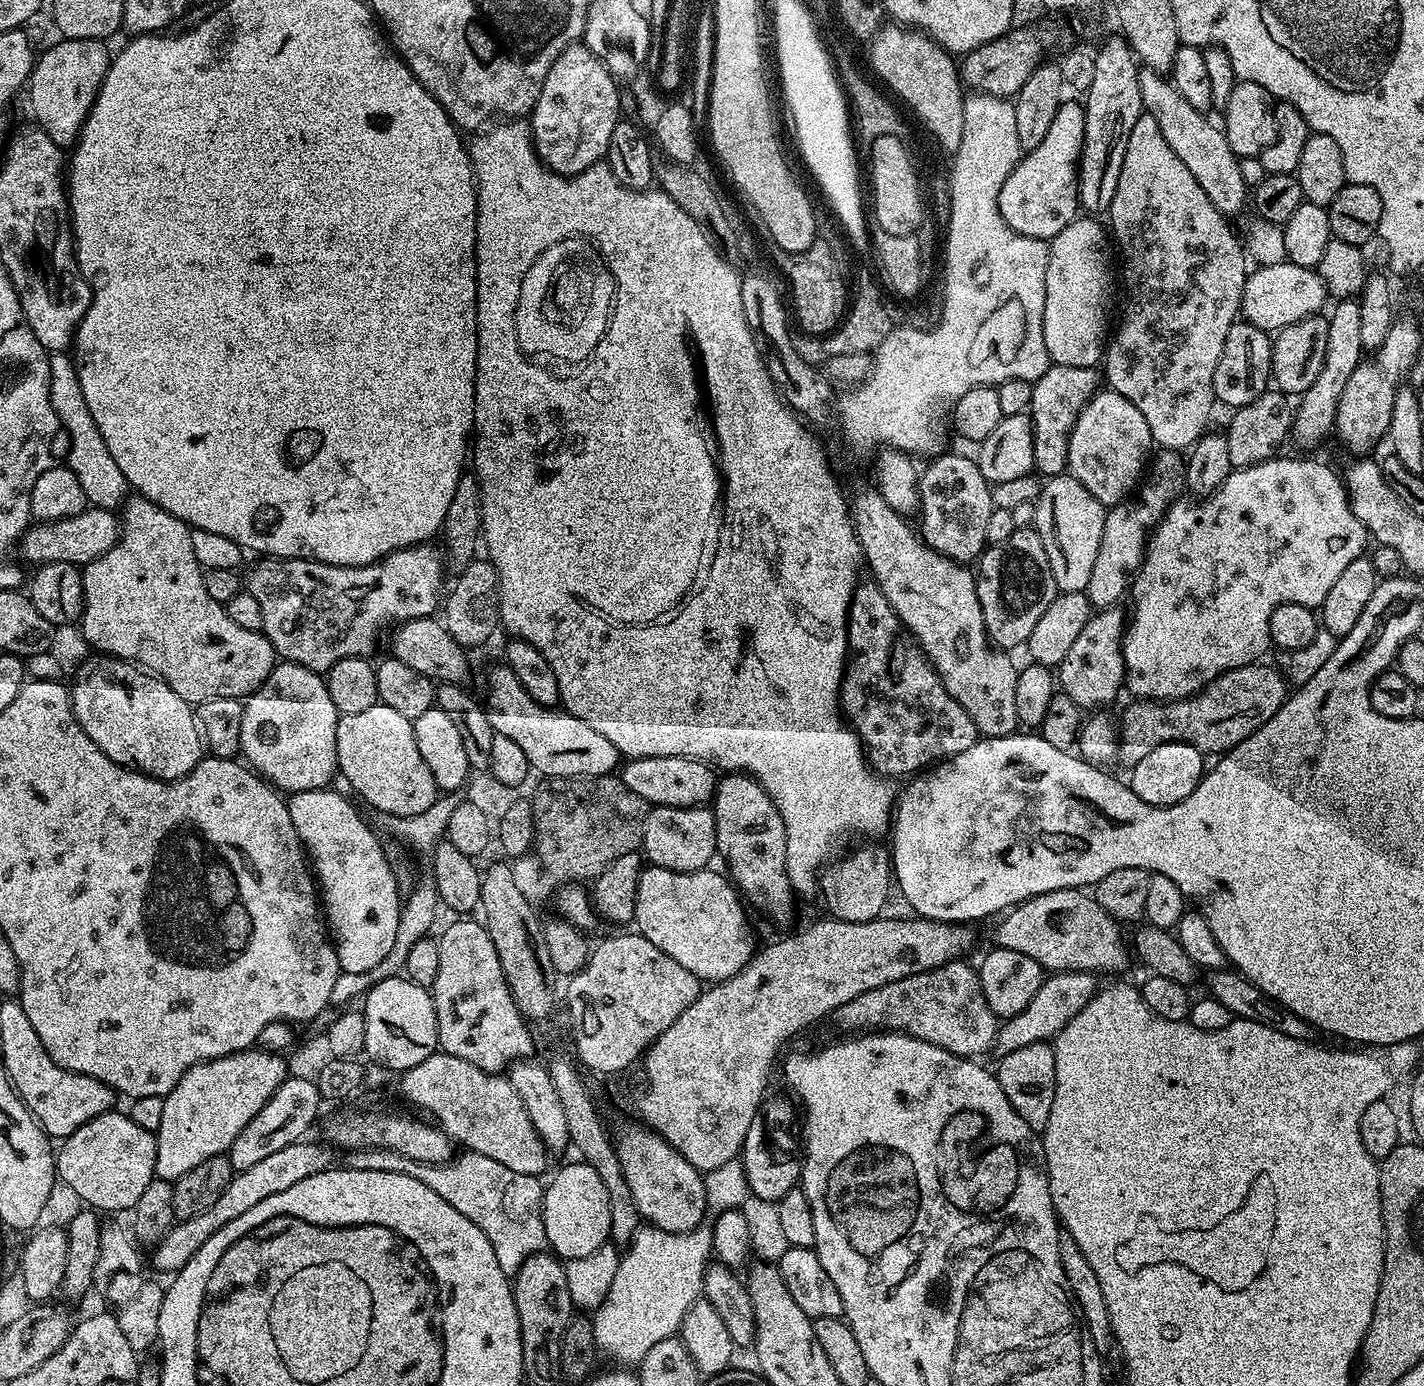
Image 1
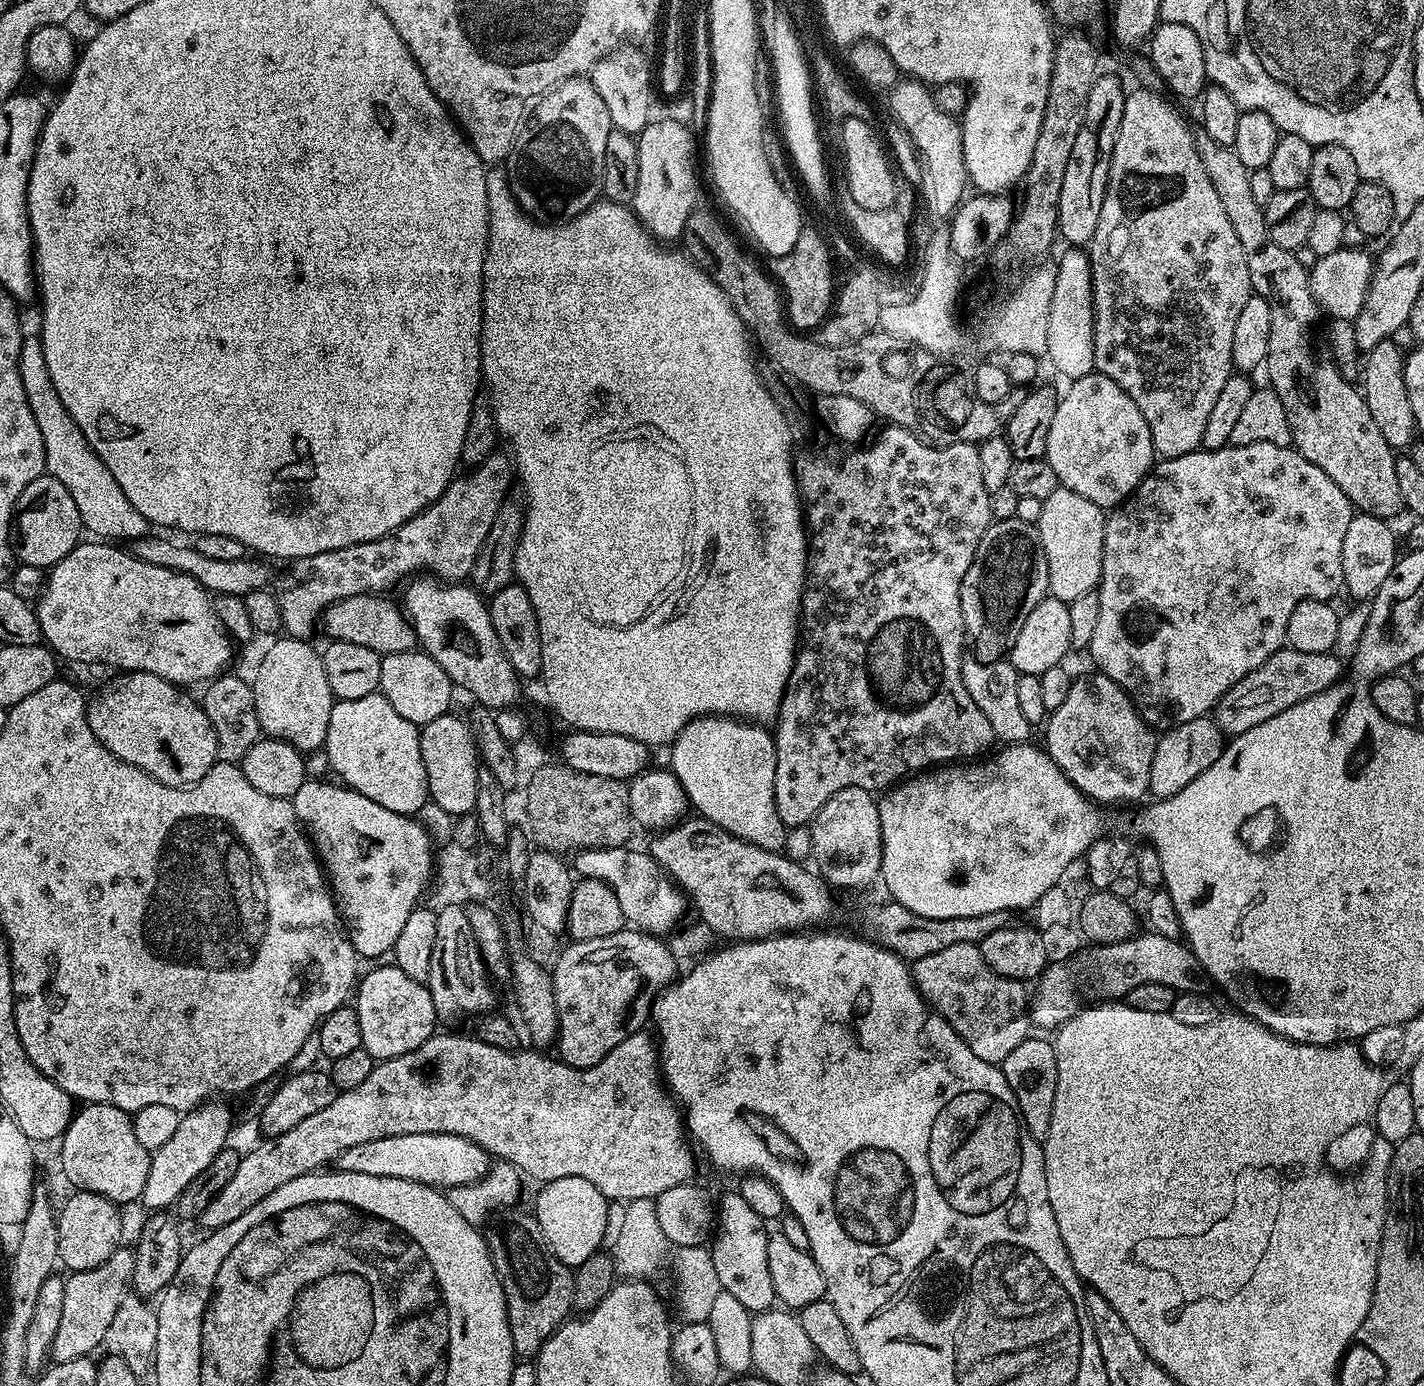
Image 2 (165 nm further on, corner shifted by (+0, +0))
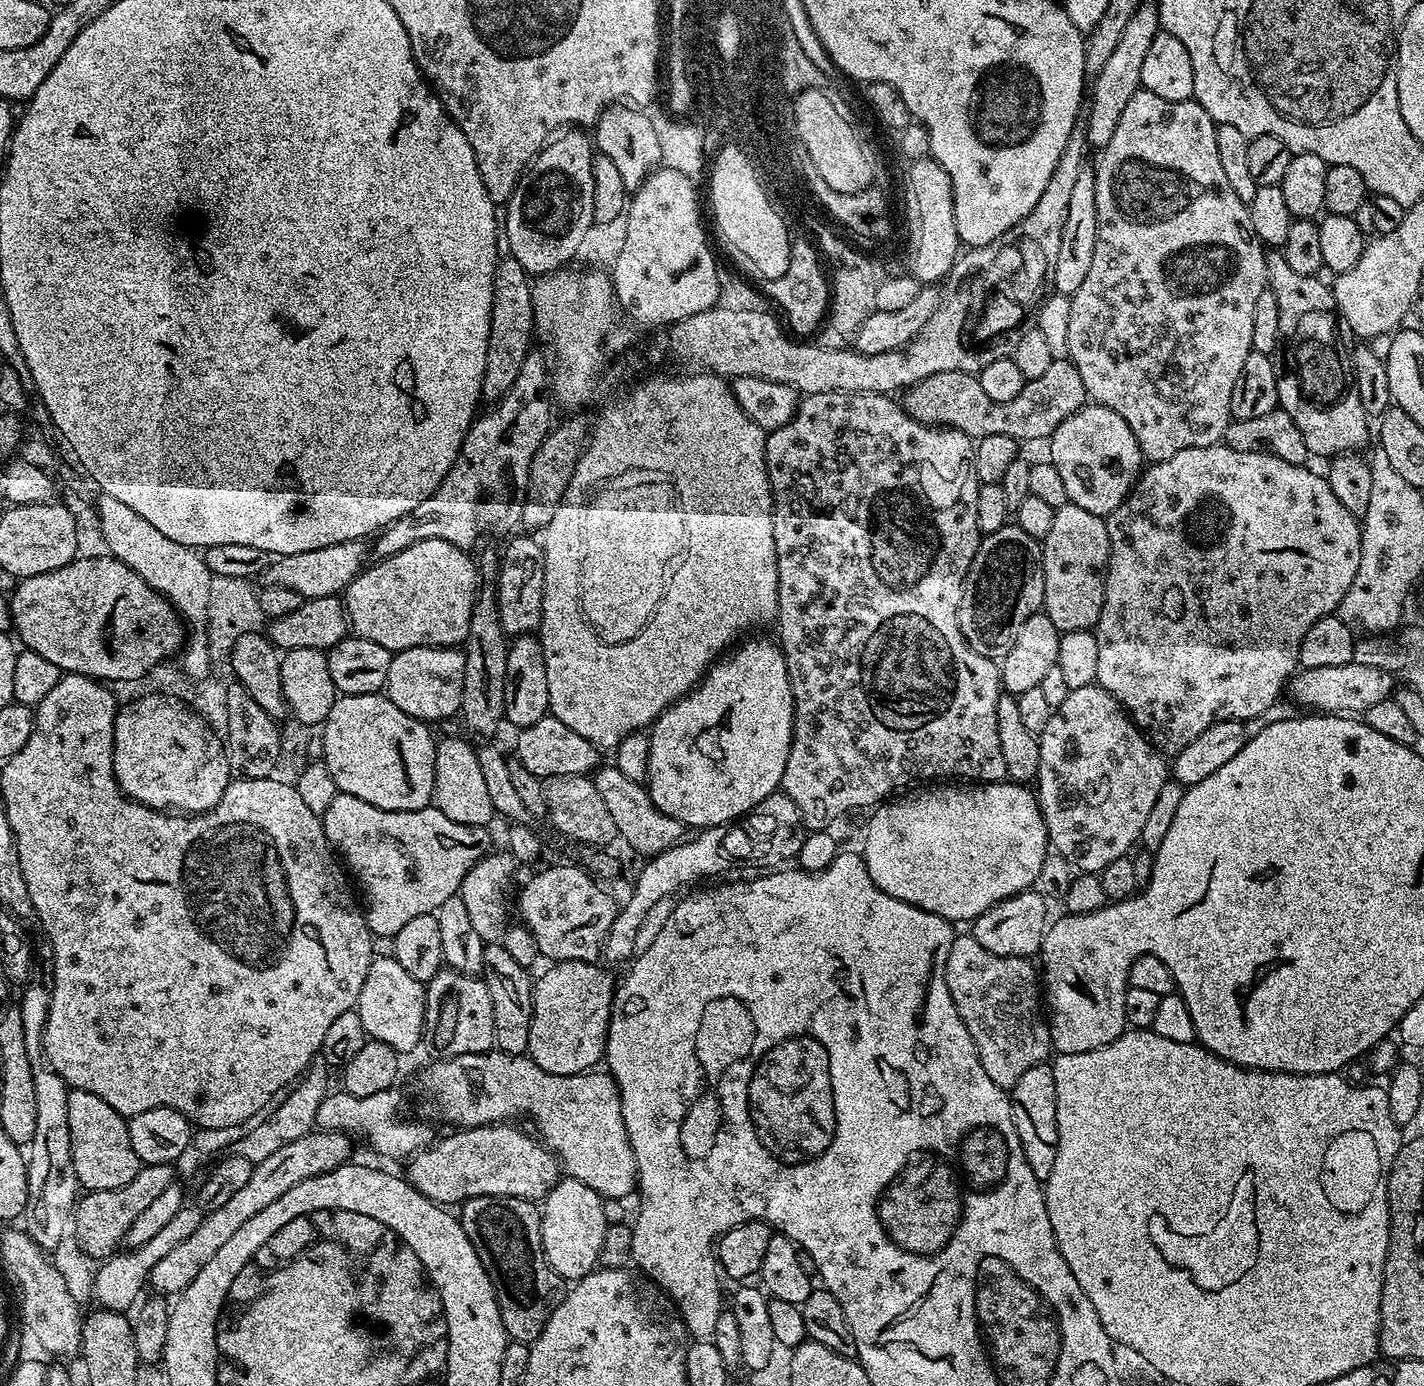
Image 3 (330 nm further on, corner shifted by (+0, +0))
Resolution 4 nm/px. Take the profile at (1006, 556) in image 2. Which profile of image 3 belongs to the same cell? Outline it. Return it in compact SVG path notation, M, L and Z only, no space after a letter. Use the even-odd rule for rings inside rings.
M1009 522L987 533L974 554L974 562L964 579L958 622L964 642L973 652L997 662L1003 661L1018 638L1018 630L1044 602L1044 550L1041 541Z

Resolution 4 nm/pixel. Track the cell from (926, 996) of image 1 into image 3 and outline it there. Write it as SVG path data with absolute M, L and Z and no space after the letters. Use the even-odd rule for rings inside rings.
M964 934L953 939L950 947L946 949L942 963L950 998L974 1042L986 1074L990 1074L998 1087L1010 1090L1018 1082L1018 1078L1022 1078L1022 1074L1030 1070L1030 1066L1043 1064L1053 1055L1050 1020L1042 1007L1042 980L1038 975L1037 965L1035 968L1031 959L1022 956L999 956L986 950L986 946L979 944L972 935Z

